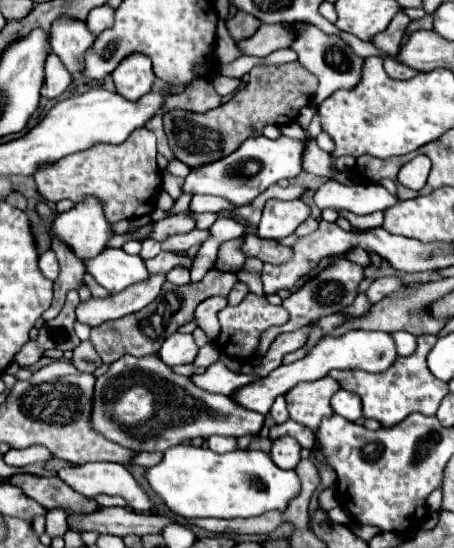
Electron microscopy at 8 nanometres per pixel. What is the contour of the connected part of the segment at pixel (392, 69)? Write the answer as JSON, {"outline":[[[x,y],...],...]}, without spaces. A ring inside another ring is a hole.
{"outline":[[[386,57],[384,59],[384,69],[386,69],[386,73],[392,77],[392,79],[412,79],[418,71],[416,69],[410,69],[408,65],[402,65],[402,63],[398,63],[396,59],[392,59],[392,57]]]}

